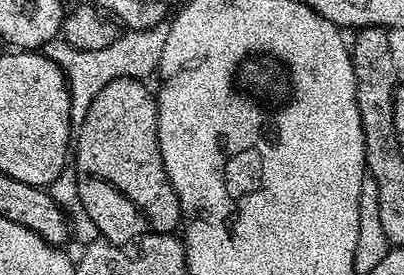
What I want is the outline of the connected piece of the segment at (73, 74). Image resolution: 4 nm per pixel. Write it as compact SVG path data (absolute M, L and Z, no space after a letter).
M157 25L143 31L127 30L119 34L108 49L76 49L68 45L66 40L59 37L48 41L41 47L41 54L47 55L63 73L66 74L66 83L70 86L70 121L77 125L84 121L88 113L88 105L96 101L96 93L108 85L108 81L117 79L145 80L146 75L154 75L160 65L160 57L164 57L164 41L168 41L168 26Z

